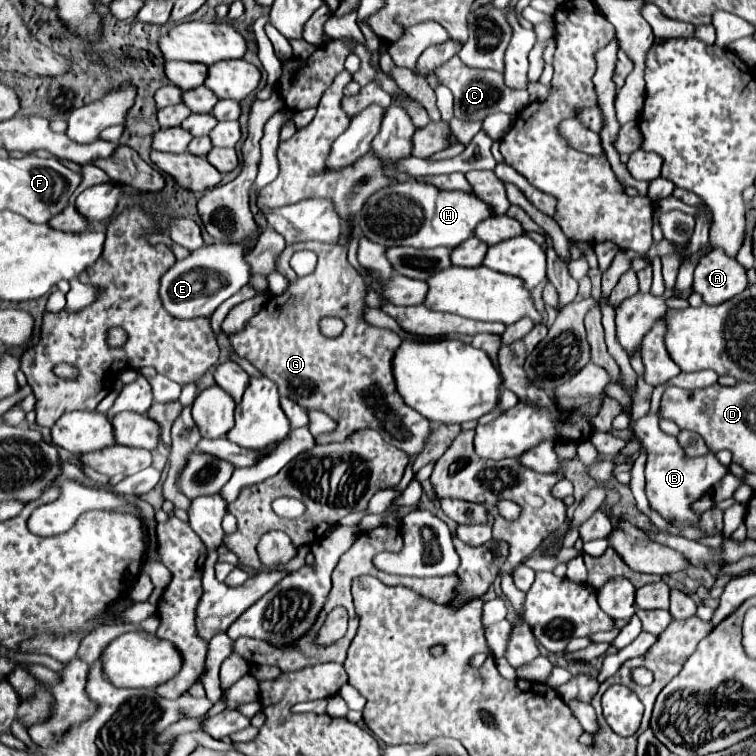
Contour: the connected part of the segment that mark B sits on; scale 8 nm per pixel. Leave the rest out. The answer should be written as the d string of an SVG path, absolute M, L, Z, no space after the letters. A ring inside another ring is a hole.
M659 413L653 414L652 417L640 417L636 421L632 421L632 425L628 429L612 429L610 432L615 437L632 441L638 439L644 449L646 449L646 497L650 503L650 509L656 511L664 521L672 523L674 527L678 527L680 537L690 539L690 541L700 541L704 537L708 537L702 529L698 529L700 523L700 513L696 513L692 509L692 505L702 499L726 473L728 469L716 459L714 453L702 455L698 459L688 459L688 455L684 455L684 449L680 447L676 437L666 435L659 427Z

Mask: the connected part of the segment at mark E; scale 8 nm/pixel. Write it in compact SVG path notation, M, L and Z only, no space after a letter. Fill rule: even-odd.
M262 229L256 231L254 241L250 239L244 239L240 243L214 241L212 245L202 245L200 249L192 251L186 259L176 261L174 267L170 267L160 279L160 299L164 309L180 319L200 315L210 317L220 303L232 297L252 277L252 269L246 263L246 255L252 253L252 249L256 247L256 239L260 233Z

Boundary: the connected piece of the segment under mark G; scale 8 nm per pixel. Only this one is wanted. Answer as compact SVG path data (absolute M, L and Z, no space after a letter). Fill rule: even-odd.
M294 243L282 251L276 271L288 279L286 291L268 299L242 331L228 337L232 349L272 379L280 395L290 397L306 411L318 409L330 415L338 423L342 435L360 429L376 429L384 441L406 451L410 457L418 455L424 449L430 423L418 411L406 407L396 391L392 357L402 339L390 329L366 323L366 285L348 263L346 249L338 243ZM300 249L310 249L318 255L316 271L306 277L296 277L288 263L292 253ZM326 315L340 317L346 323L340 337L322 337L318 321Z

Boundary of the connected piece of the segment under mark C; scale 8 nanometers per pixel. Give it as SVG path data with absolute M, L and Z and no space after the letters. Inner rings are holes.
M454 55L448 63L436 69L438 79L442 85L446 85L454 95L454 115L466 121L478 121L488 117L490 113L502 111L510 115L518 115L530 101L526 89L512 89L504 83L504 75L500 71L488 71L488 69L474 69L464 63L460 63L460 57Z

